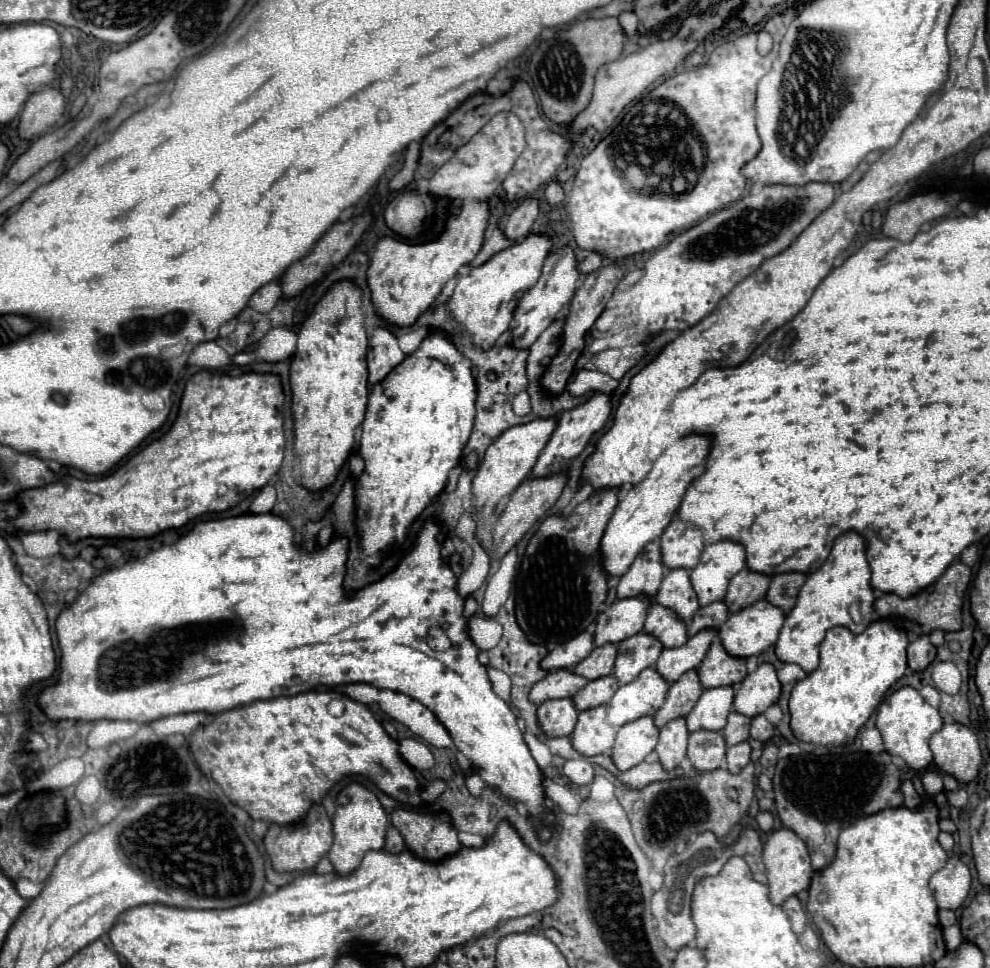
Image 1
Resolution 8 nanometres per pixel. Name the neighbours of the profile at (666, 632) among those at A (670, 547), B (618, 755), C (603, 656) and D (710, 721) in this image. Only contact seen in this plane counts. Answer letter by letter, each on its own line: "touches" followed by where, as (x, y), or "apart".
A: apart
B: apart
C: apart
D: apart

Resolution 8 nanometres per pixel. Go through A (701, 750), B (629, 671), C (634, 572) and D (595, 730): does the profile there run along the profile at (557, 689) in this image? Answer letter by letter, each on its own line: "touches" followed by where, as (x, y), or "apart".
A: apart
B: apart
C: apart
D: apart

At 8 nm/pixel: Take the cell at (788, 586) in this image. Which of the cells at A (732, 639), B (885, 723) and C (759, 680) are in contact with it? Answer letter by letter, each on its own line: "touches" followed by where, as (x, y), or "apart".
A: touches (775, 606)
B: apart
C: apart

